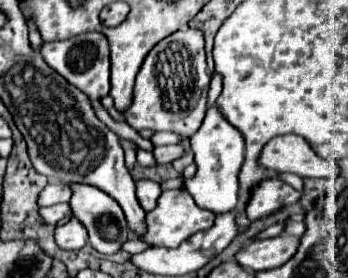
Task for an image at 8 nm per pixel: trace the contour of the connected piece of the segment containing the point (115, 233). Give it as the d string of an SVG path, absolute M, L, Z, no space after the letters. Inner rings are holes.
M70 184L70 190L72 190L72 198L68 204L72 210L72 218L80 220L82 226L88 230L90 244L102 254L118 252L120 246L128 240L128 224L126 224L124 212L118 206L118 202L114 198L110 198L110 194L98 190L90 184Z

